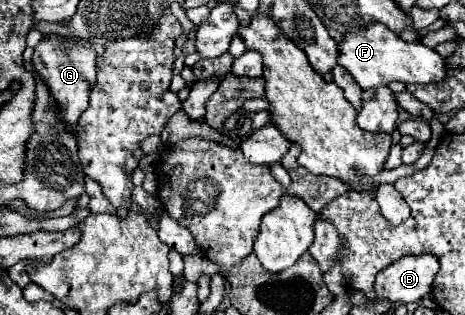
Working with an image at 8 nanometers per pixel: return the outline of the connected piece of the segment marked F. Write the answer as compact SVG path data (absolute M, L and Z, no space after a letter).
M379 22L369 24L369 28L363 32L345 34L343 42L339 44L337 64L341 64L363 90L391 82L433 84L433 82L441 82L447 76L445 60L433 48L427 48L421 42L407 44L393 30L389 30L385 24Z

